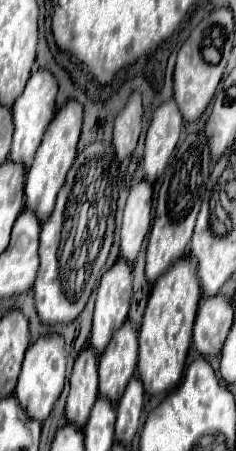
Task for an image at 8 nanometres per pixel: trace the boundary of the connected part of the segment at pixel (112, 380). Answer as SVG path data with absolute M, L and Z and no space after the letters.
M127 320L99 358L99 396L117 404L137 364L137 328Z

